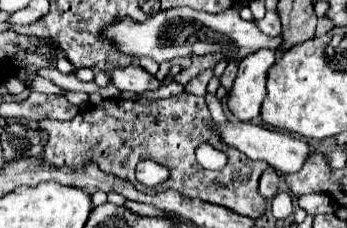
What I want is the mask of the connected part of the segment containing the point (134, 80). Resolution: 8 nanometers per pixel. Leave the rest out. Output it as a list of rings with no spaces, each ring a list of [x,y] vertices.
[[[129,65],[129,67],[117,67],[111,71],[111,85],[115,85],[119,91],[131,91],[135,95],[141,95],[143,91],[157,89],[163,83],[157,81],[153,75],[149,75],[143,67]]]

